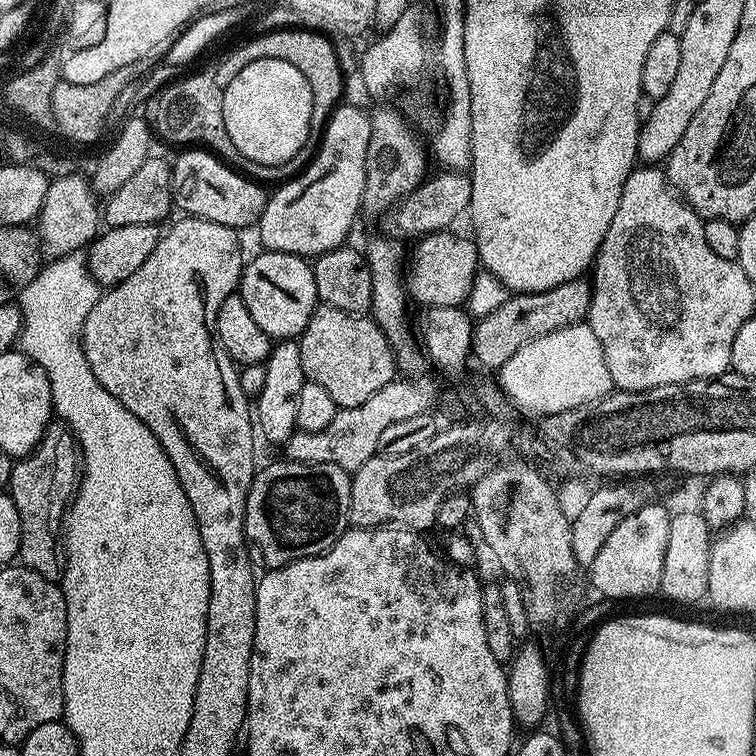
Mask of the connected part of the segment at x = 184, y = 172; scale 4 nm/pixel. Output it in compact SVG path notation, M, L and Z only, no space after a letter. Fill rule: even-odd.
M184 150L177 160L171 161L172 166L172 202L177 209L181 208L184 216L196 216L200 220L218 222L222 226L230 226L237 230L243 230L251 226L259 225L260 215L269 198L267 191L263 192L261 185L255 179L249 178L235 167L229 166L220 156L208 150L192 152L196 150Z

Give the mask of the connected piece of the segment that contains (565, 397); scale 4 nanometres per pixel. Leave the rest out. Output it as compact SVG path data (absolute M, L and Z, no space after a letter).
M587 323L554 330L522 346L522 350L499 369L498 376L499 387L511 403L513 400L528 412L540 412L541 417L595 404L614 388L610 370L606 370L602 342L594 338L594 330L590 330Z

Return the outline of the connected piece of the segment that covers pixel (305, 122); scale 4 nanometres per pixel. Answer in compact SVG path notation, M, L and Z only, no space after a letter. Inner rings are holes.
M258 58L258 62L250 62L231 79L222 98L222 116L226 134L242 158L270 167L286 163L308 140L310 82L302 78L298 66L282 62L282 58Z

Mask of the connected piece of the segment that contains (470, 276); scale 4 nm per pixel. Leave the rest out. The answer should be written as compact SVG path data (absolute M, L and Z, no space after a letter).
M456 230L443 232L429 232L421 235L415 241L416 249L411 249L410 259L406 264L406 291L413 301L416 300L424 308L434 306L454 306L455 308L467 305L468 295L474 286L476 277L481 271L480 255L476 249L475 239L459 236Z

